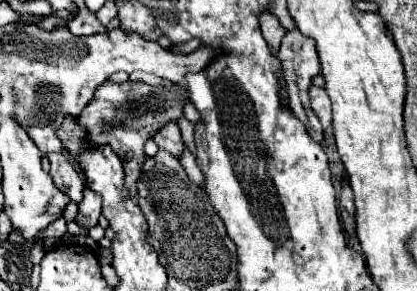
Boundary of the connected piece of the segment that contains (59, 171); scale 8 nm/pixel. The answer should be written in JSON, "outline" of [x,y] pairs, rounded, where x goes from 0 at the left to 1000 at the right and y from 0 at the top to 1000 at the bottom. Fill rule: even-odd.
{"outline":[[[110,526],[115,553],[120,553],[120,601],[134,629],[134,643],[144,656],[153,656],[173,691],[192,698],[197,691],[197,649],[201,649],[201,622],[192,608],[192,595],[173,574],[173,560],[163,553],[163,540],[153,526]]]}

